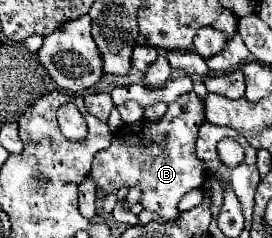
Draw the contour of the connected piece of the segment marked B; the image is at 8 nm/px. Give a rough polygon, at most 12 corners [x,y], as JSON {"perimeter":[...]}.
{"perimeter":[[191,91],[161,121],[123,125],[93,159],[103,199],[177,219],[205,181],[195,155],[203,101]]}

